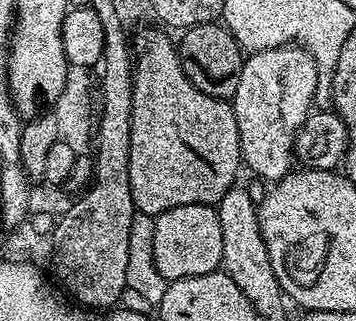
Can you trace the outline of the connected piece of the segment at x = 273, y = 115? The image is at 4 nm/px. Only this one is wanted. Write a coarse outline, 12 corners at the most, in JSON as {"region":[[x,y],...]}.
{"region":[[296,43],[248,54],[231,96],[254,178],[294,172],[315,59]]}

